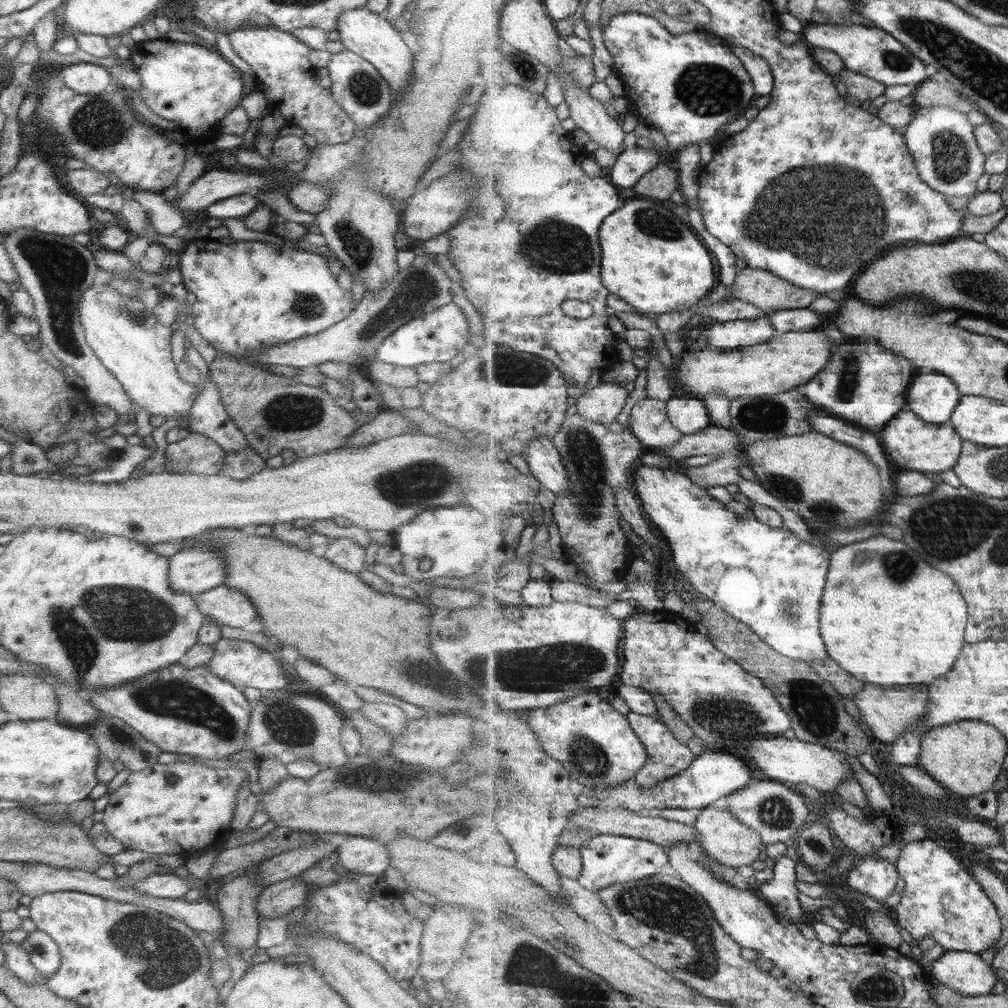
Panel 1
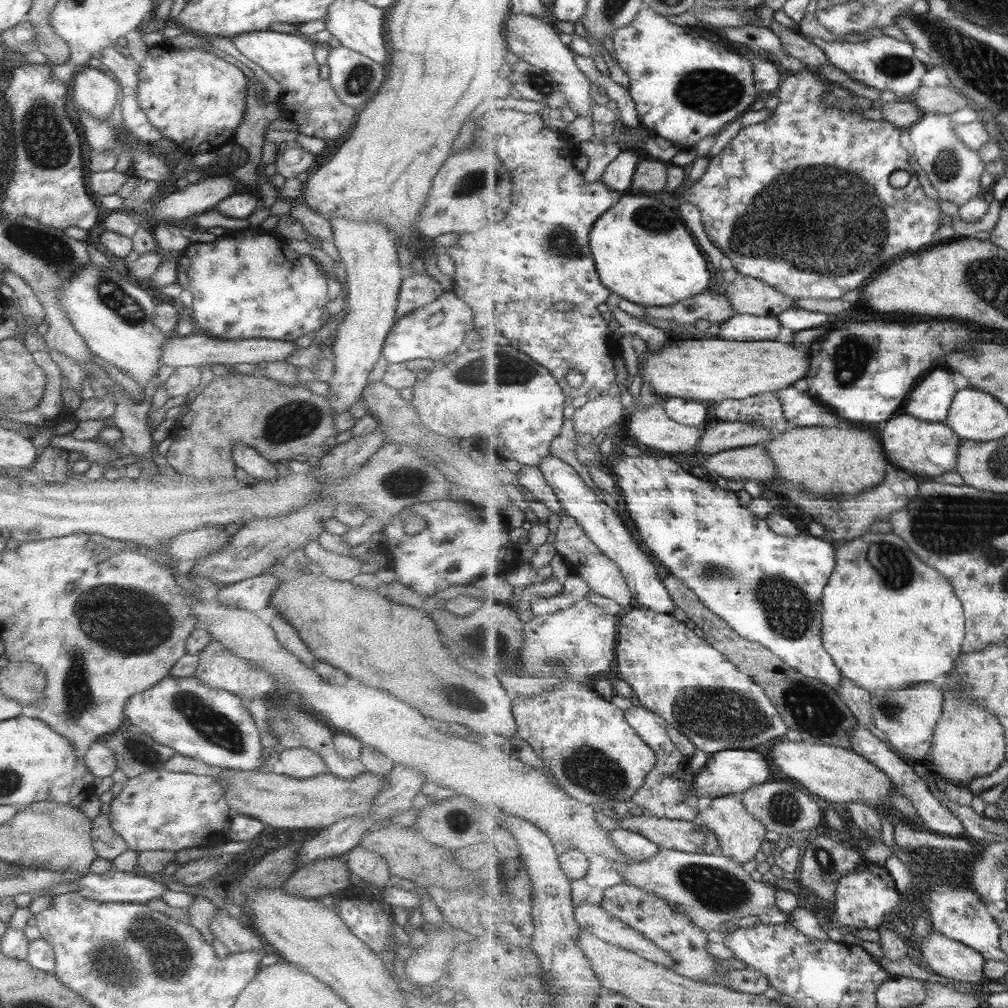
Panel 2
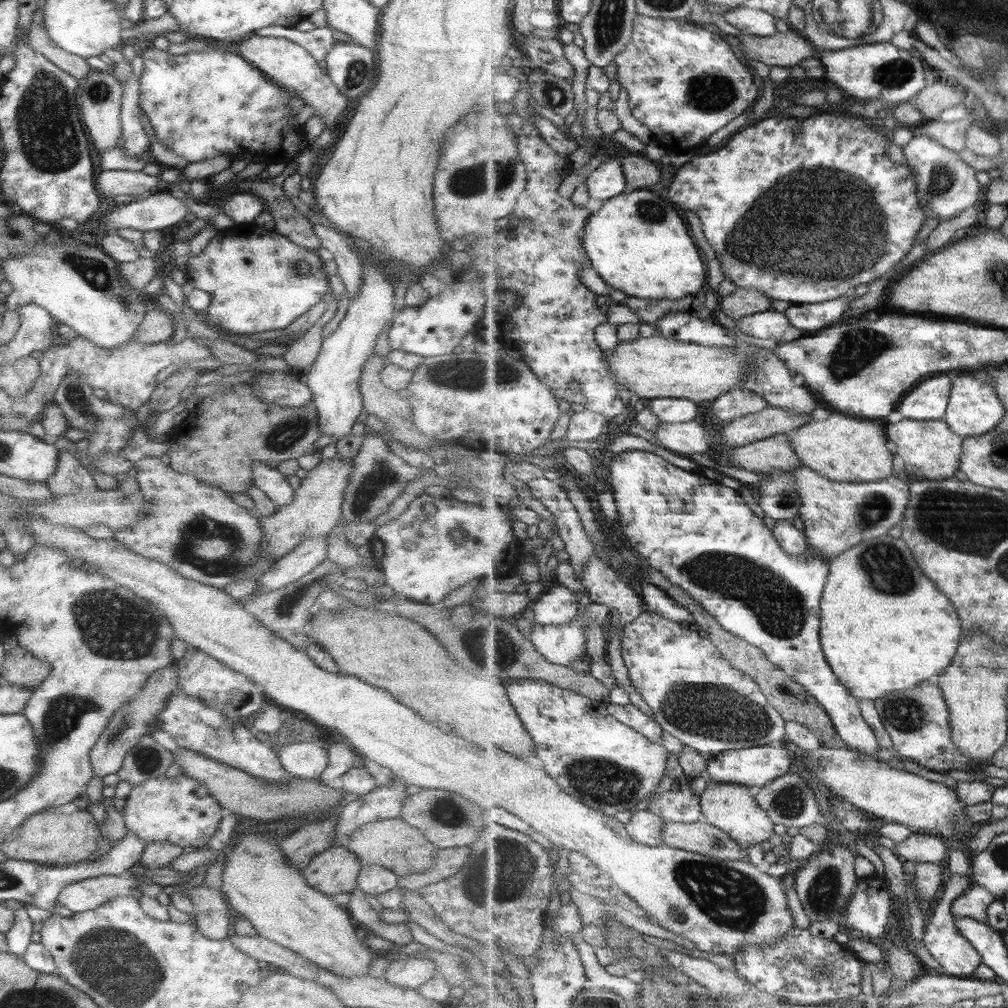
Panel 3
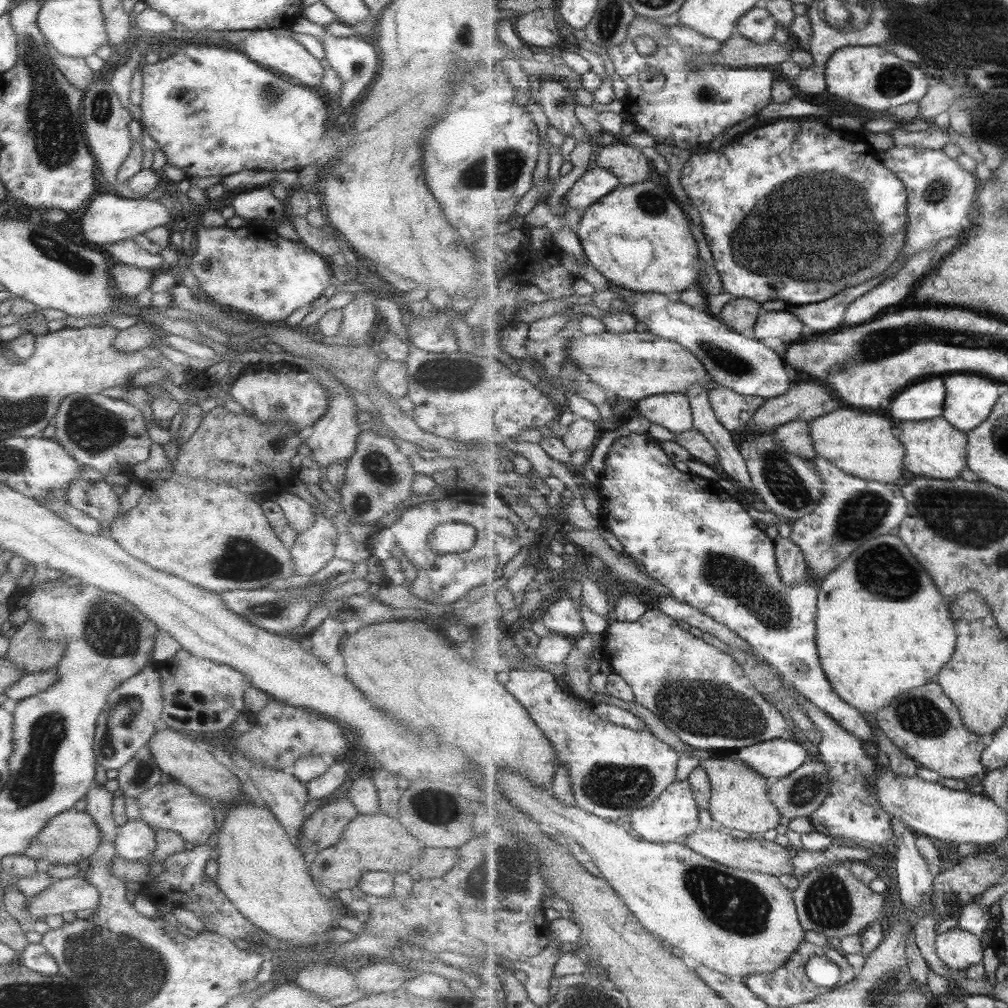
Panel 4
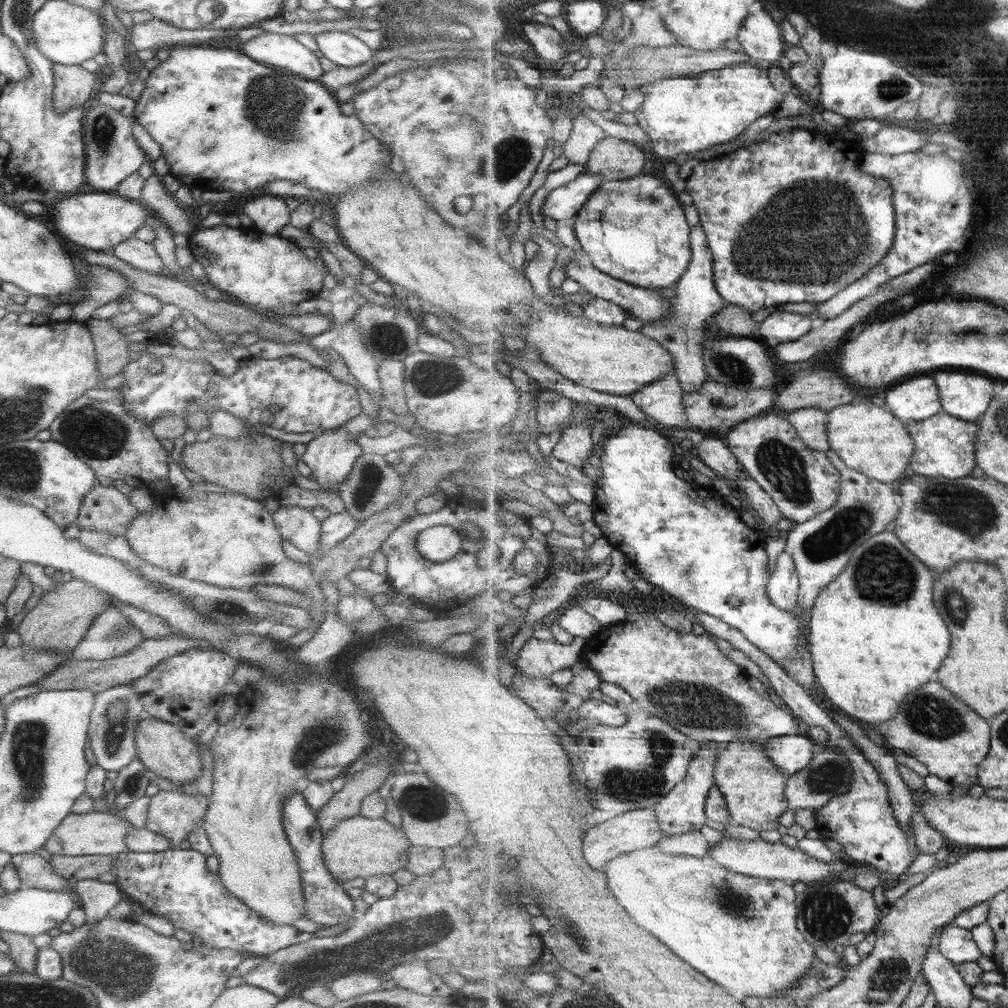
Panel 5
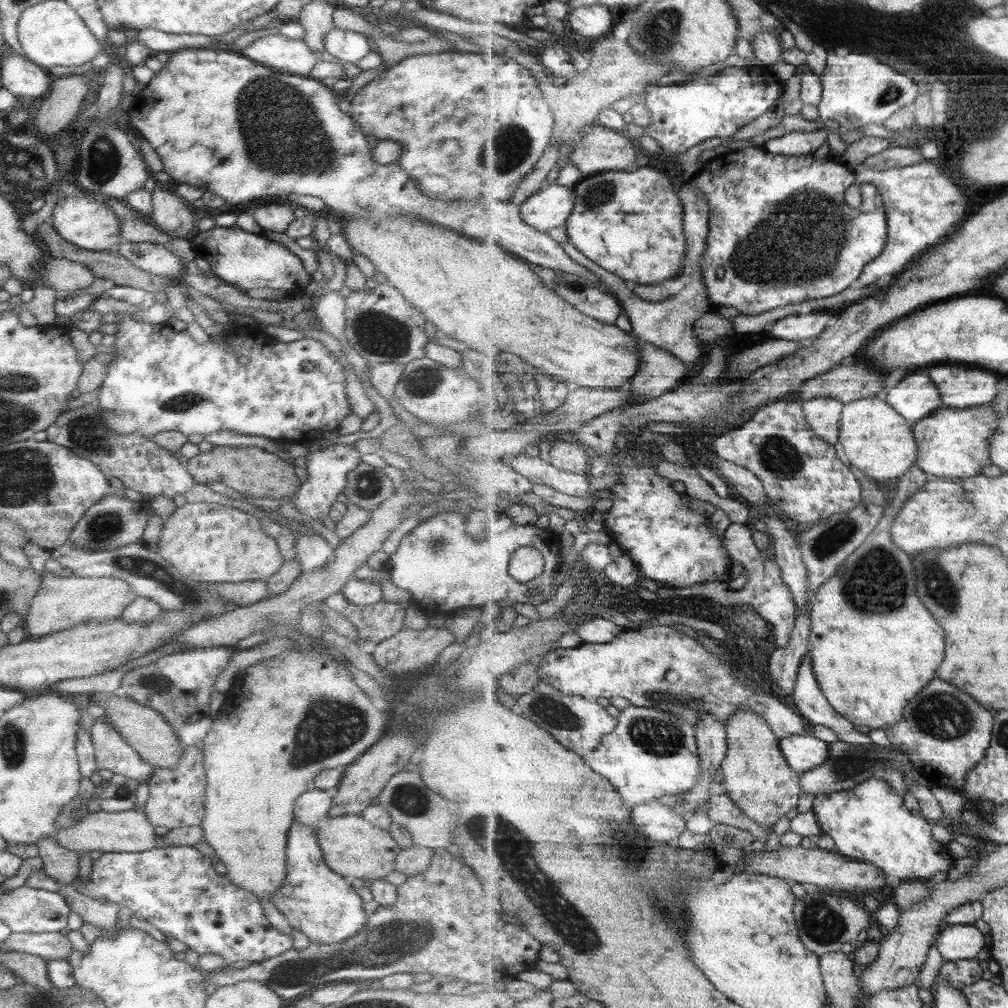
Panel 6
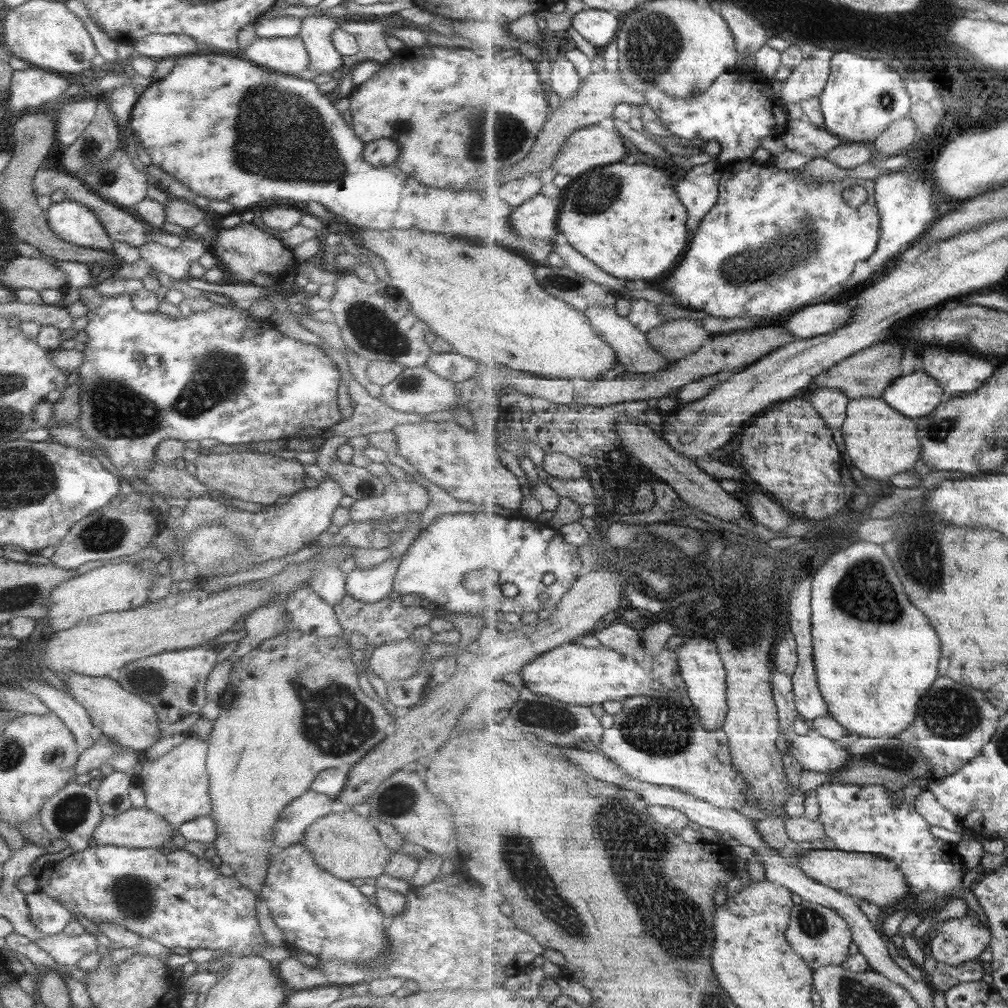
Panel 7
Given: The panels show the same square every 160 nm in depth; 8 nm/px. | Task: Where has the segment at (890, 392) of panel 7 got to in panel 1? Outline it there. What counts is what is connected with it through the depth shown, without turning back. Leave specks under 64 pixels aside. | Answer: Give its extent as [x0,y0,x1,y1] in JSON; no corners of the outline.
[907,373,960,424]

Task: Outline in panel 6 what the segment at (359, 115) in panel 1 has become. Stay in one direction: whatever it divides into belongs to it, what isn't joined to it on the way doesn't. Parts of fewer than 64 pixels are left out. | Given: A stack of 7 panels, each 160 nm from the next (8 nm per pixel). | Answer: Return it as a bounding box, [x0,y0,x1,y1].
[323,28,373,64]

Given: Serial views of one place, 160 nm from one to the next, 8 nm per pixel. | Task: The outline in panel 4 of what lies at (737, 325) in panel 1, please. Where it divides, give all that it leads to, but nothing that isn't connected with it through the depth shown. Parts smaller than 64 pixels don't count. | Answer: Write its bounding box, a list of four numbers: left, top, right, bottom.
[756,310,805,344]

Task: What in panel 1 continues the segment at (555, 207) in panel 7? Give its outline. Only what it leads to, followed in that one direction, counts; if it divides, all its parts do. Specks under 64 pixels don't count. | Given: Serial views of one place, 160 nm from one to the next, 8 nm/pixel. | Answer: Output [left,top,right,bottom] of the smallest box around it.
[606,146,661,188]

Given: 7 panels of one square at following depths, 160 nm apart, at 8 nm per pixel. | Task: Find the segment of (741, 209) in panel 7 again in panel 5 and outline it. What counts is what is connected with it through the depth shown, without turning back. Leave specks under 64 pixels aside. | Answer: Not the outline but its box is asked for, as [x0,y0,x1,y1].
[685,127,897,312]

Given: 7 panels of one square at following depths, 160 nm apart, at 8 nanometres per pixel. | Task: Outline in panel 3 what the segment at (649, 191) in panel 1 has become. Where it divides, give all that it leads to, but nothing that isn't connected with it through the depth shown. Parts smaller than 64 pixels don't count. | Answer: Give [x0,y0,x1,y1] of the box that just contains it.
[617,154,661,193]

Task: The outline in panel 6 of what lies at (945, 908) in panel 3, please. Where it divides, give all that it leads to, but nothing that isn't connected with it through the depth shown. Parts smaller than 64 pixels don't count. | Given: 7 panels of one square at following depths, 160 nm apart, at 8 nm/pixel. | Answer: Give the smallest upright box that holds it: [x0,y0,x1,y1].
[935,925,989,961]

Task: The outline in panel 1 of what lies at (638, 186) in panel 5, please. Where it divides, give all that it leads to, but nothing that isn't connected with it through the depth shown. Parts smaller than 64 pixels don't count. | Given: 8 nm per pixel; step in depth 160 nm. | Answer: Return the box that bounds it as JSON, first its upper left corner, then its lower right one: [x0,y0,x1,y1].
[599,197,717,314]

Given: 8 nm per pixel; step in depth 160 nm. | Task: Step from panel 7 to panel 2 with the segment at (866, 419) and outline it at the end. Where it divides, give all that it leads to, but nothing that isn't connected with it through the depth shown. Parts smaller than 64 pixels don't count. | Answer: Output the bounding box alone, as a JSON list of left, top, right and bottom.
[765,421,889,495]

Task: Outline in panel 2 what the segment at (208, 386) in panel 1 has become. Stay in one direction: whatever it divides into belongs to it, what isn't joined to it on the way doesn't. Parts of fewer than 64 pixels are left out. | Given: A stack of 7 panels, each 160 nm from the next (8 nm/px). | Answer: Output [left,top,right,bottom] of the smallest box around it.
[231,443,278,482]

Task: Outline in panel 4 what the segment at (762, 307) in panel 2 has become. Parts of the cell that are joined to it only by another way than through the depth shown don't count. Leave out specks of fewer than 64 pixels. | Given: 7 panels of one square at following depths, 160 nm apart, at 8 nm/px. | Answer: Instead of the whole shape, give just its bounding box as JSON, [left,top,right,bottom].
[719,298,762,338]

